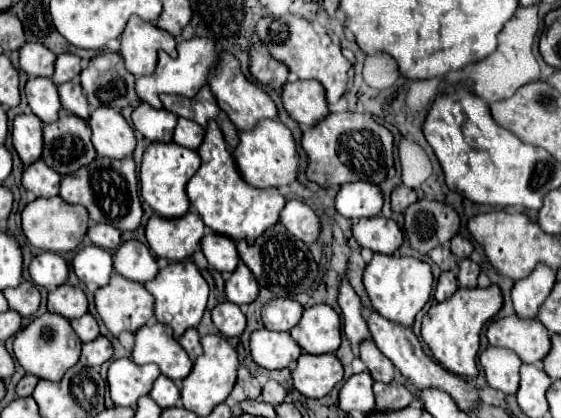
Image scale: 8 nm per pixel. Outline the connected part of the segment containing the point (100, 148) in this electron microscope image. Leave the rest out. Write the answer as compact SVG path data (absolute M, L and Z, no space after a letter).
M100 107L90 113L88 125L92 129L92 145L100 157L124 159L136 147L134 129L116 109Z

